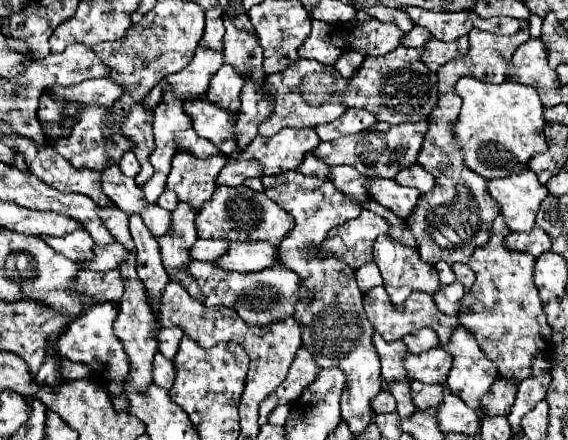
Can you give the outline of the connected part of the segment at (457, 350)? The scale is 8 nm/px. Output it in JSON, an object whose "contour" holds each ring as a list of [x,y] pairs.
{"contour":[[[456,327],[452,331],[450,343],[442,345],[452,355],[452,369],[448,375],[448,389],[452,395],[458,395],[468,407],[480,409],[482,395],[488,393],[490,385],[496,379],[496,367],[482,355],[474,335],[470,335],[464,327]]]}

